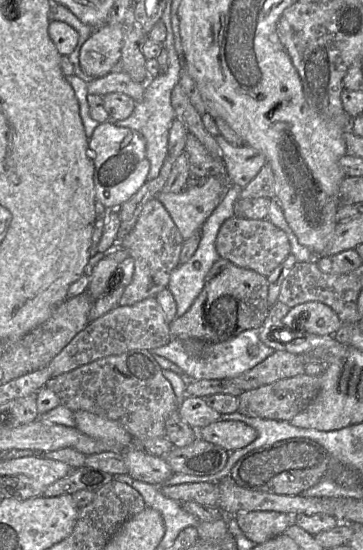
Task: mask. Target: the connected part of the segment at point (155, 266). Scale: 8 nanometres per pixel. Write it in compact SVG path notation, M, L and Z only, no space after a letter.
M157 199L149 200L143 207L132 230L117 244L128 251L134 259L134 274L125 287L119 305L133 305L167 288L171 272L179 265L180 252L184 244L177 226L169 212Z

